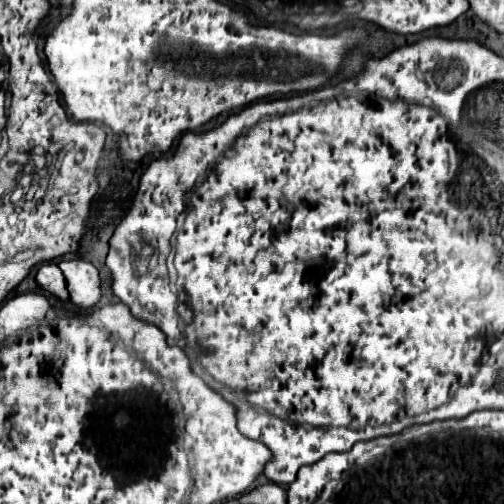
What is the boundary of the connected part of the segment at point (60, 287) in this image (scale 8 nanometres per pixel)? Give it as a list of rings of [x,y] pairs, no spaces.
[[[48,262],[48,264],[44,264],[44,266],[38,270],[36,282],[40,284],[40,288],[44,288],[46,292],[50,292],[50,294],[56,296],[58,300],[68,300],[66,280],[64,280],[64,276],[62,276],[62,270],[60,270],[54,262]]]

